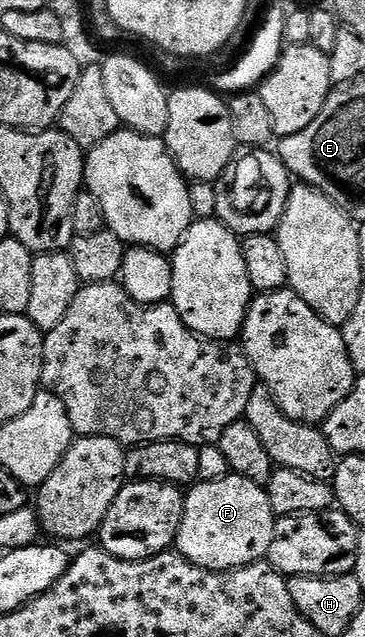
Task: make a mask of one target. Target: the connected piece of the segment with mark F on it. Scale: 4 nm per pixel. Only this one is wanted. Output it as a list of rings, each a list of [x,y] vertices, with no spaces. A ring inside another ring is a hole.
[[[233,472],[226,479],[200,481],[187,490],[174,549],[191,565],[203,569],[219,573],[241,569],[267,558],[276,519],[265,486]]]

